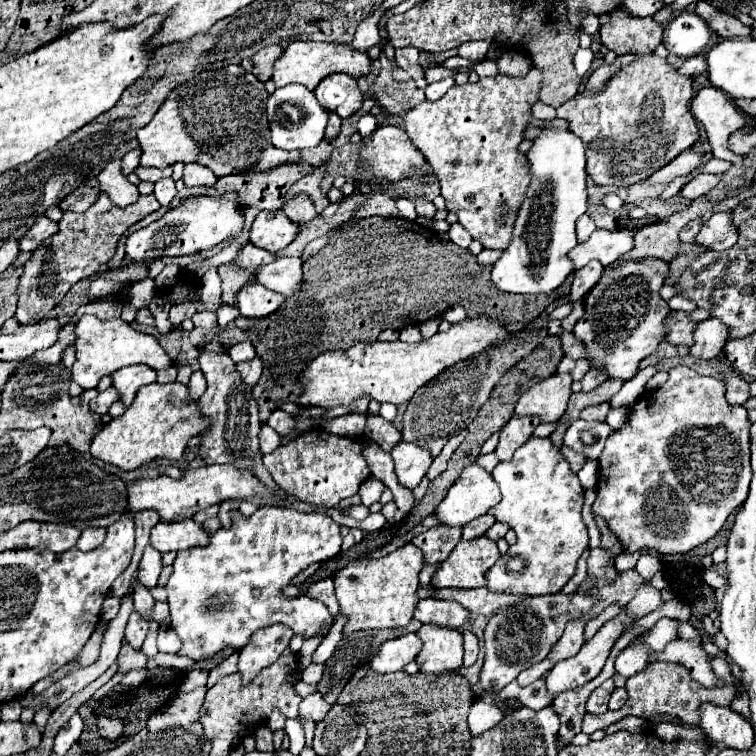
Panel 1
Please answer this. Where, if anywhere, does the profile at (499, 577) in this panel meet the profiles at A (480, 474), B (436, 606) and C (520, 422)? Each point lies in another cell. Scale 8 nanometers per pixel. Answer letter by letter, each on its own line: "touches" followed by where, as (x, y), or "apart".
A: touches (499, 490)
B: apart
C: touches (516, 449)

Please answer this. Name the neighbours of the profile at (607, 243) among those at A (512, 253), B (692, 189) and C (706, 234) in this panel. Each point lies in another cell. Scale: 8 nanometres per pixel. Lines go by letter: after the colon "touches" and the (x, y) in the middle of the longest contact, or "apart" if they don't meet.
A: touches (570, 257)
B: apart
C: apart

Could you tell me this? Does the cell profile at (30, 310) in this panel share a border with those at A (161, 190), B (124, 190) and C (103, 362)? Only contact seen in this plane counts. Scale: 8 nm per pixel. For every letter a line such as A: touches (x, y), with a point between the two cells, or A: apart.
A: touches (157, 200)
B: touches (116, 204)
C: apart

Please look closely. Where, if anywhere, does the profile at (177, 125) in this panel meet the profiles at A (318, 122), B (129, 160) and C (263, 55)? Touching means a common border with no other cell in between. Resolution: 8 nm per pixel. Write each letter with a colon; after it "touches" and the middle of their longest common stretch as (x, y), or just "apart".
A: touches (270, 131)
B: touches (141, 155)
C: touches (251, 73)

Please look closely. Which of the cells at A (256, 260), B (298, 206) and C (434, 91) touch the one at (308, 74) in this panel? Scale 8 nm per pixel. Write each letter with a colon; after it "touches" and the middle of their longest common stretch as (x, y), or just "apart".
A: apart
B: apart
C: apart

